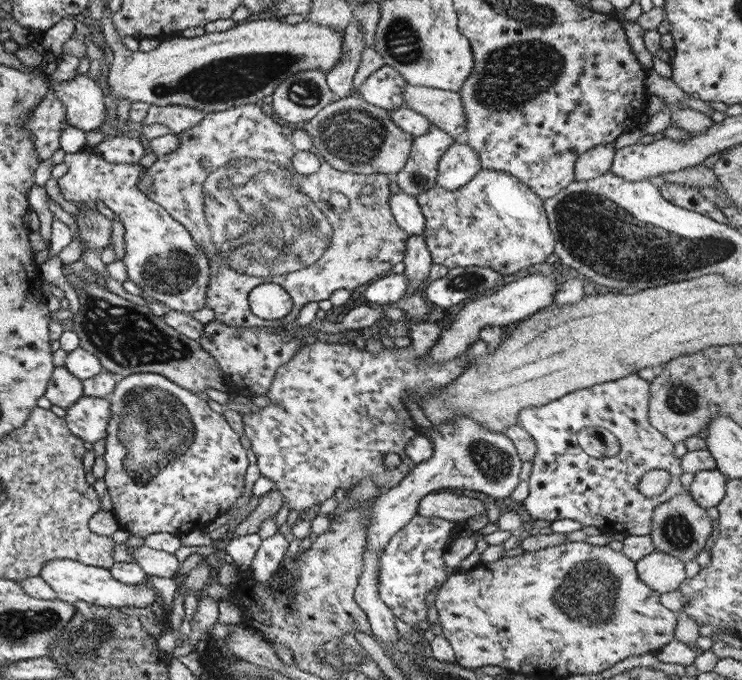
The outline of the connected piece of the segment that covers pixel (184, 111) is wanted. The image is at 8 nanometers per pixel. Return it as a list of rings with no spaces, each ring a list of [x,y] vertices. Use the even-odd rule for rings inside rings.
[[[151,105],[144,116],[144,126],[150,124],[163,124],[172,133],[180,134],[189,128],[194,128],[196,124],[206,116],[206,113],[196,108],[182,105]]]

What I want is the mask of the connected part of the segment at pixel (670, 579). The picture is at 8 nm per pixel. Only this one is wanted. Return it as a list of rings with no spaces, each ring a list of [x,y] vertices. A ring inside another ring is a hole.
[[[655,550],[635,564],[640,580],[652,590],[664,594],[678,589],[687,575],[685,565],[676,556],[659,551]]]

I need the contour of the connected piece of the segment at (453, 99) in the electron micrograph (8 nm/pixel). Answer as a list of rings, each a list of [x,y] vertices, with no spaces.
[[[407,84],[404,101],[408,108],[424,115],[430,122],[452,138],[466,133],[466,111],[456,92]]]

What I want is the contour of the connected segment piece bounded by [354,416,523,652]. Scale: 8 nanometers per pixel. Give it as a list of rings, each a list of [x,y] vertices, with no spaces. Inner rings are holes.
[[[458,416],[456,420],[448,420],[446,424],[433,424],[433,428],[420,426],[419,432],[432,442],[433,454],[428,460],[416,464],[414,470],[409,472],[398,486],[382,492],[369,506],[369,520],[365,524],[363,570],[354,593],[354,600],[367,614],[375,640],[384,647],[385,652],[394,650],[394,645],[400,643],[401,637],[392,609],[384,604],[378,593],[379,559],[385,550],[384,546],[405,528],[410,520],[418,516],[420,500],[439,489],[456,489],[487,494],[488,499],[496,501],[510,497],[521,481],[519,476],[523,460],[514,443],[505,434],[488,430],[468,416]]]

